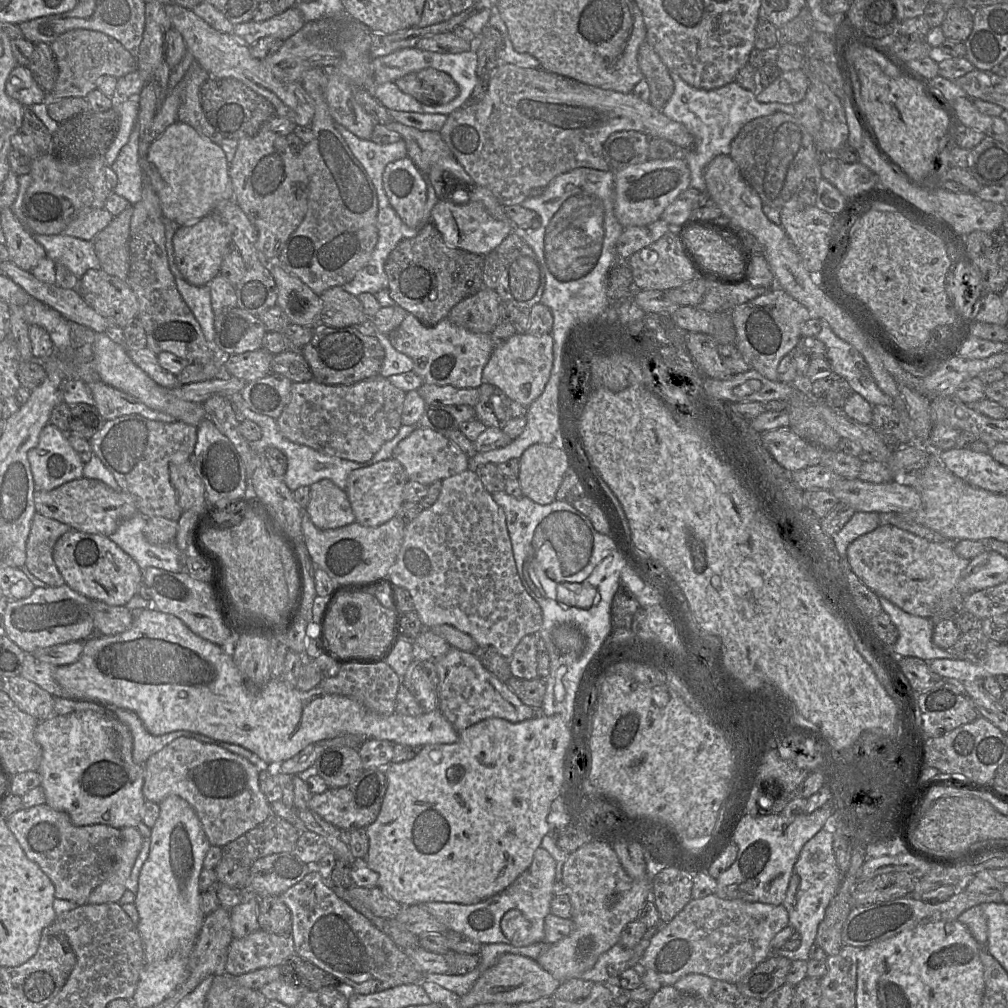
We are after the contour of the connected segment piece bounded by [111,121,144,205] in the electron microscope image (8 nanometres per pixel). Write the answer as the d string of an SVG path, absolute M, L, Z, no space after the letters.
M136 124L128 142L122 147L111 168L116 173L118 182L113 193L124 197L130 205L135 205L142 198L144 173L139 156L139 126Z

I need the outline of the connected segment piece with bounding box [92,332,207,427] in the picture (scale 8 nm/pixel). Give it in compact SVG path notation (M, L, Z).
M96 332L93 342L92 366L103 383L134 396L153 410L171 415L176 421L198 427L200 422L207 417L202 403L179 399L158 385L133 362L125 348L117 341L117 337L110 332Z

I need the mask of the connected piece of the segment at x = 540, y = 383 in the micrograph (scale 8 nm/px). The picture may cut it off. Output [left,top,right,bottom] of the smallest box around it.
[482,333,553,407]

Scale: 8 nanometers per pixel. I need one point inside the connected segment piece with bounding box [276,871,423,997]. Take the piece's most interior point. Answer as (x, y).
(326, 930)

